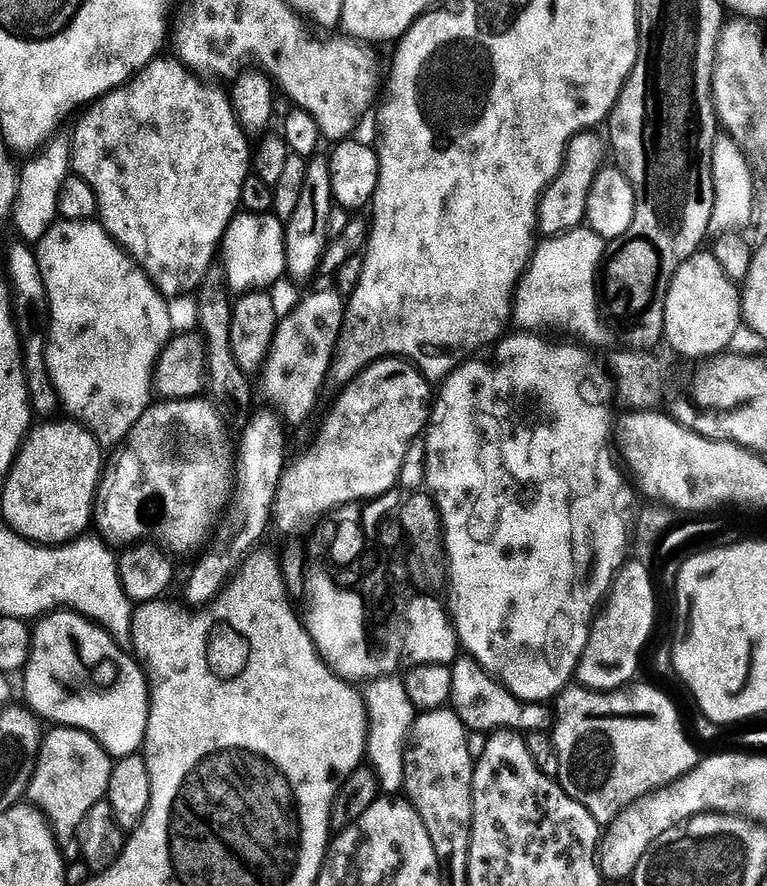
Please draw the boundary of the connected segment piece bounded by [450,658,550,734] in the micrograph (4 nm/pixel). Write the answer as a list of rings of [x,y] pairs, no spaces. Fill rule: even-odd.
[[[457,659],[456,663],[451,665],[451,669],[454,678],[451,707],[458,714],[458,718],[462,718],[464,727],[473,733],[493,734],[501,730],[511,730],[519,734],[529,734],[528,732],[536,732],[547,724],[549,727],[550,716],[548,722],[546,713],[525,707],[499,680],[494,679],[489,672],[485,672],[477,660]],[[527,710],[532,712],[527,712]]]

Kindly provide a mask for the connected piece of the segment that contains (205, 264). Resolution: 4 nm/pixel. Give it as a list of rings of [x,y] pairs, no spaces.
[[[157,58],[150,61],[144,69],[132,77],[127,84],[115,88],[107,96],[101,96],[93,107],[90,114],[80,120],[76,128],[76,138],[72,140],[72,151],[70,154],[70,166],[75,175],[81,176],[86,182],[90,182],[90,190],[94,190],[94,198],[98,198],[98,220],[104,225],[108,235],[143,268],[157,290],[165,298],[172,296],[184,296],[187,292],[195,293],[200,283],[206,278],[206,274],[214,266],[218,249],[224,239],[224,232],[233,216],[237,215],[242,198],[242,182],[250,175],[250,165],[254,160],[254,152],[248,149],[250,138],[240,126],[236,118],[236,110],[231,99],[220,96],[216,88],[207,88],[195,72],[184,67],[179,59],[164,60]]]

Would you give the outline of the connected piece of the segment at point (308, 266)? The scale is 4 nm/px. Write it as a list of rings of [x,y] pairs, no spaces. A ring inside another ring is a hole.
[[[317,154],[308,160],[308,169],[306,170],[306,180],[302,187],[302,194],[298,201],[297,209],[294,211],[294,216],[286,223],[284,230],[284,241],[286,242],[286,262],[288,263],[287,275],[289,277],[293,276],[296,280],[308,280],[311,278],[312,274],[319,270],[320,264],[322,268],[322,261],[325,259],[328,245],[330,243],[330,235],[328,236],[328,227],[332,224],[332,208],[334,209],[334,201],[332,199],[332,187],[330,186],[330,166],[328,165],[329,157],[324,154]]]

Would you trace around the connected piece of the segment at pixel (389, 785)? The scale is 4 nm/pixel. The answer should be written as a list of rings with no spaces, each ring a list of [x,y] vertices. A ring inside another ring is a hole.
[[[395,675],[378,676],[367,681],[363,689],[364,710],[368,713],[368,746],[366,760],[376,771],[376,780],[380,783],[381,793],[400,794],[404,792],[404,750],[412,724],[418,715],[418,709],[410,702],[406,694],[403,679]]]

